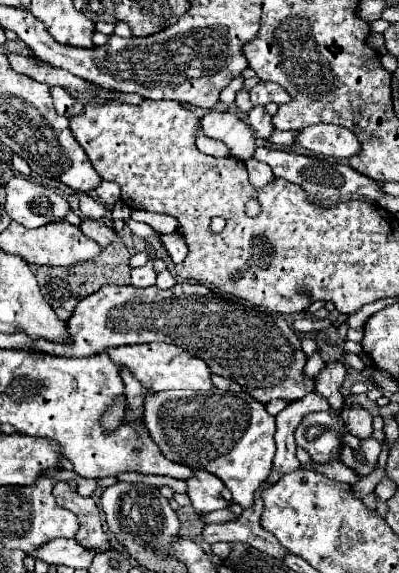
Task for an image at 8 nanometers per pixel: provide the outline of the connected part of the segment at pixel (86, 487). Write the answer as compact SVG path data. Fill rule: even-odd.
M76 472L71 476L75 476L75 479L69 477L69 480L75 480L77 482L79 494L81 494L81 496L90 496L93 493L93 491L98 487L98 478L83 479L80 476L78 476Z

